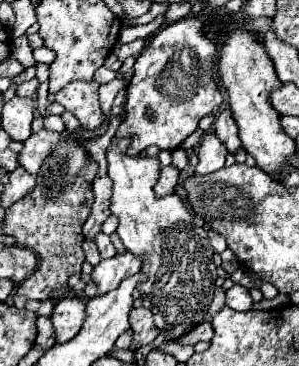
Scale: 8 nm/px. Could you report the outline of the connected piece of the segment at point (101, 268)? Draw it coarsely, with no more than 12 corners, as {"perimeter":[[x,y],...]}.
{"perimeter":[[131,251],[117,253],[93,269],[99,293],[109,293],[143,267]]}

